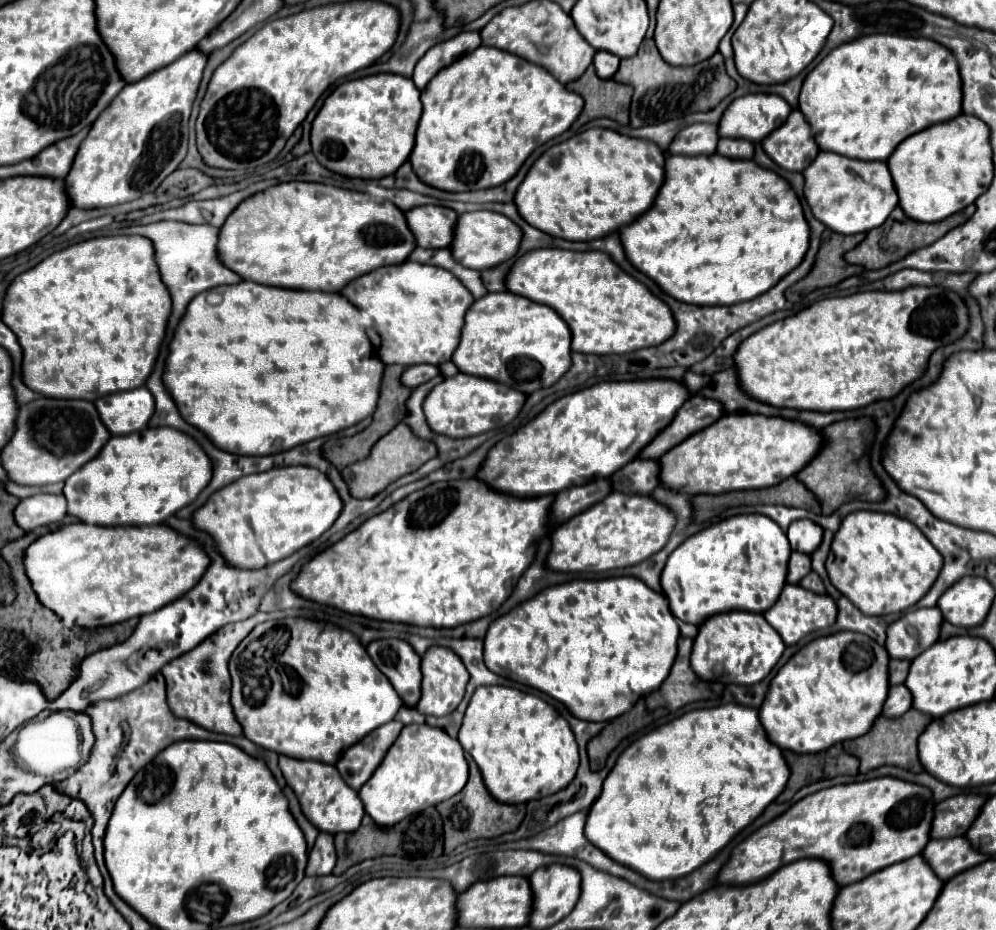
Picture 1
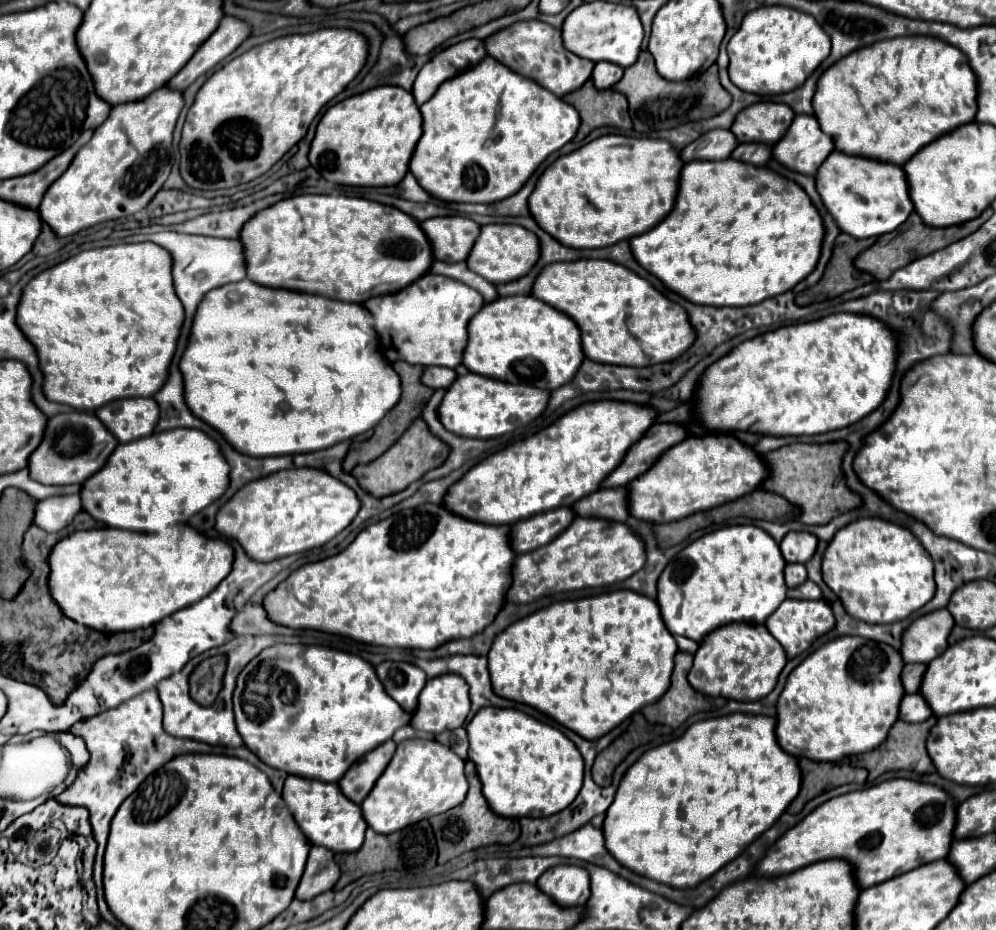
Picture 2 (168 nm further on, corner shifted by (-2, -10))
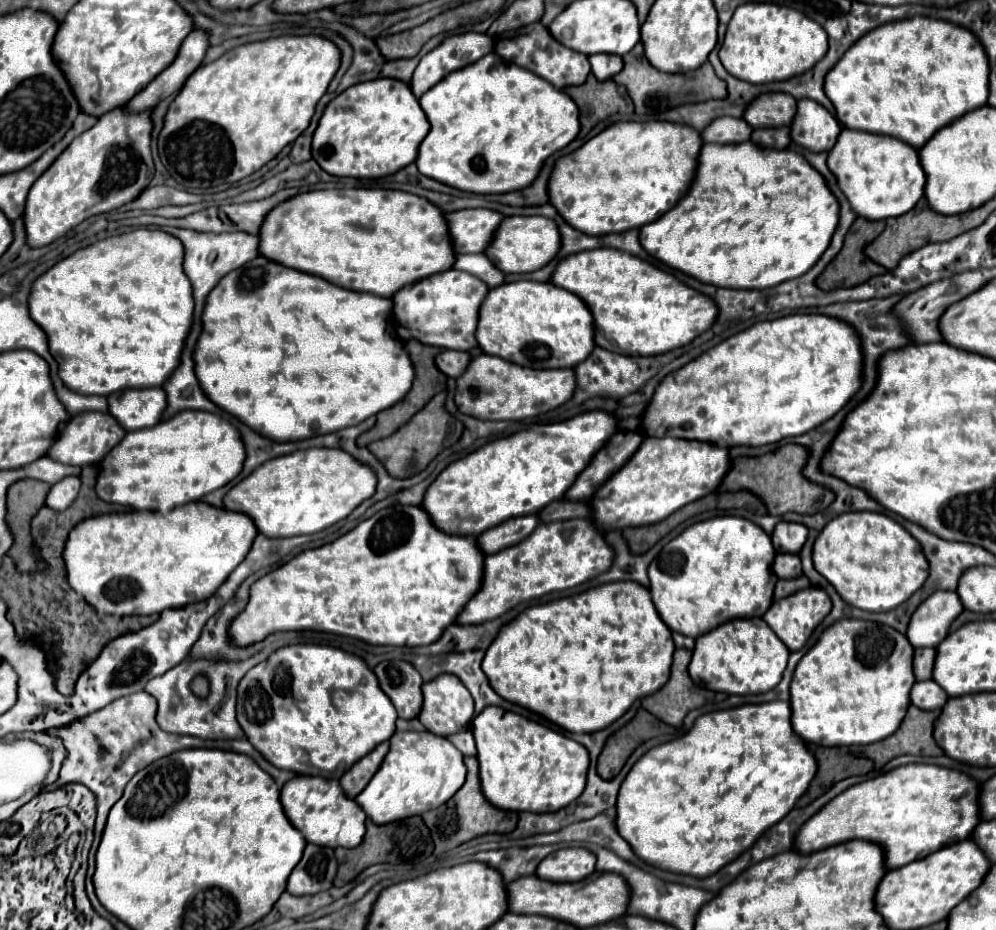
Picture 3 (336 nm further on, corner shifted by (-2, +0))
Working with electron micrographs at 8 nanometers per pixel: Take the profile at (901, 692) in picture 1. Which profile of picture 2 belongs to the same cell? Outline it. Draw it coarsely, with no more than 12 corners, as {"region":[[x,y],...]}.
{"region":[[905,694],[899,718],[925,722],[931,708],[921,694]]}

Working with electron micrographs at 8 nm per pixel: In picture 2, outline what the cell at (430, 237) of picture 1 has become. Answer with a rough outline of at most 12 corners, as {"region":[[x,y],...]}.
{"region":[[467,216],[421,222],[435,258],[467,260],[481,226]]}

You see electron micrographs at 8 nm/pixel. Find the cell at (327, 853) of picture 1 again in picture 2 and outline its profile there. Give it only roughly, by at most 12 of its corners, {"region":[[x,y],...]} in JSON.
{"region":[[311,846],[295,898],[331,890],[341,872],[333,852]]}

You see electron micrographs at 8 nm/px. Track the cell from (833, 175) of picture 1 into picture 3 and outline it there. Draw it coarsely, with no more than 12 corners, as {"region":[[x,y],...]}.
{"region":[[845,128],[827,166],[857,216],[923,196],[917,150]]}

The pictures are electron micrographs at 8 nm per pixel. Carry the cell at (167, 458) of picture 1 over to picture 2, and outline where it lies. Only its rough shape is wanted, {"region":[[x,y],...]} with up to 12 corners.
{"region":[[195,428],[119,444],[81,488],[95,520],[159,532],[223,496]]}

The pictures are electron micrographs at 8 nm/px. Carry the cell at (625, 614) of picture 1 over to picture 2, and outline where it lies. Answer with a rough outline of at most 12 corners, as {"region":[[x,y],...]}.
{"region":[[633,590],[495,636],[497,696],[597,740],[667,692],[677,642]]}

